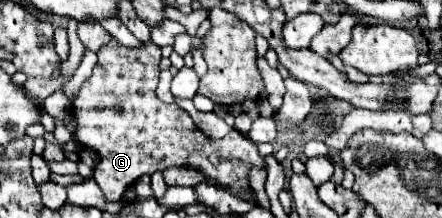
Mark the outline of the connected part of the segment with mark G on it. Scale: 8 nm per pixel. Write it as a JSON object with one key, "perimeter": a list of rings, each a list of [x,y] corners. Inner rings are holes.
{"perimeter":[[[111,39],[97,55],[99,61],[91,77],[85,79],[73,101],[73,115],[77,121],[75,139],[101,155],[93,177],[107,199],[119,201],[125,189],[139,177],[169,165],[191,165],[205,171],[215,183],[231,185],[237,191],[249,187],[249,167],[263,165],[257,145],[239,131],[231,131],[223,139],[213,141],[195,127],[189,113],[179,105],[159,101],[155,89],[159,81],[161,49],[155,43],[147,41],[141,49],[127,49],[117,39]]]}

